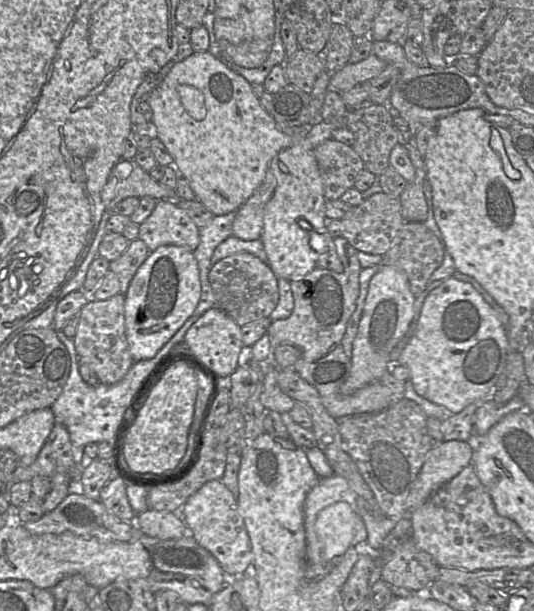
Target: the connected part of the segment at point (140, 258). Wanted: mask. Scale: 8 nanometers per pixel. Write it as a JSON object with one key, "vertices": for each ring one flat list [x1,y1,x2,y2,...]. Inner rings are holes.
{"vertices":[[136,238,130,241,127,250,119,258,110,262,110,270,120,281,120,293,126,294,135,273,150,253,144,241]]}

